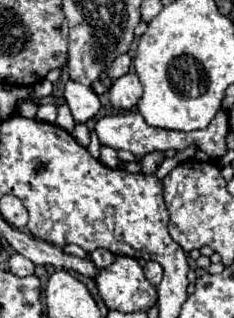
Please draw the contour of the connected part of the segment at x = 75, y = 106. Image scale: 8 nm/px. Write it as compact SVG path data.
M72 79L66 81L64 99L66 99L76 123L86 123L88 119L92 119L100 111L98 95L90 87L76 83Z

